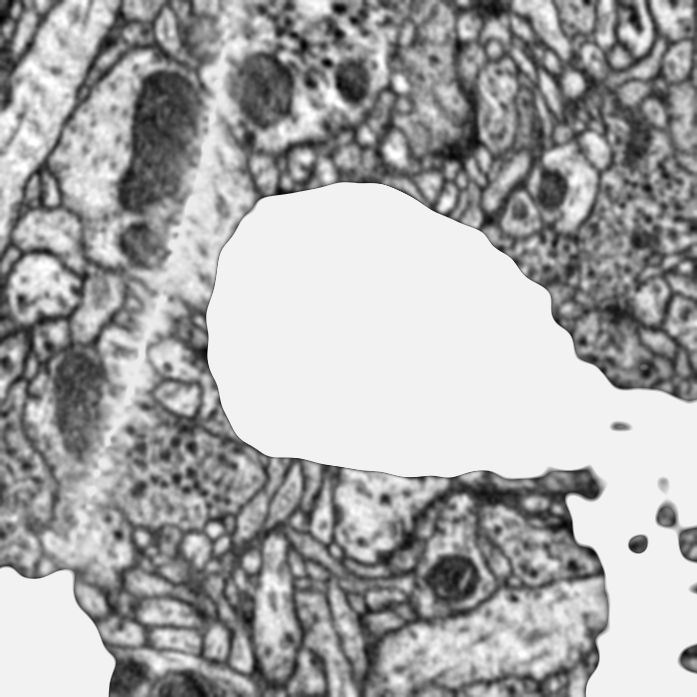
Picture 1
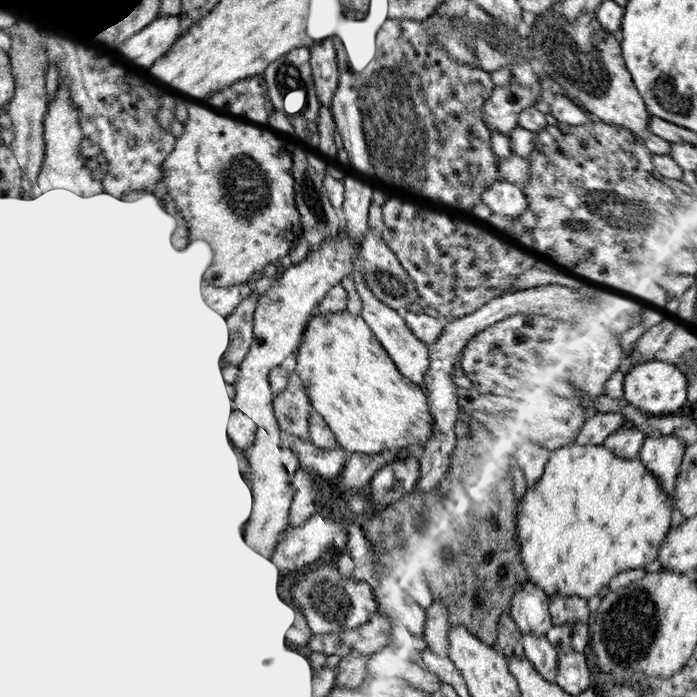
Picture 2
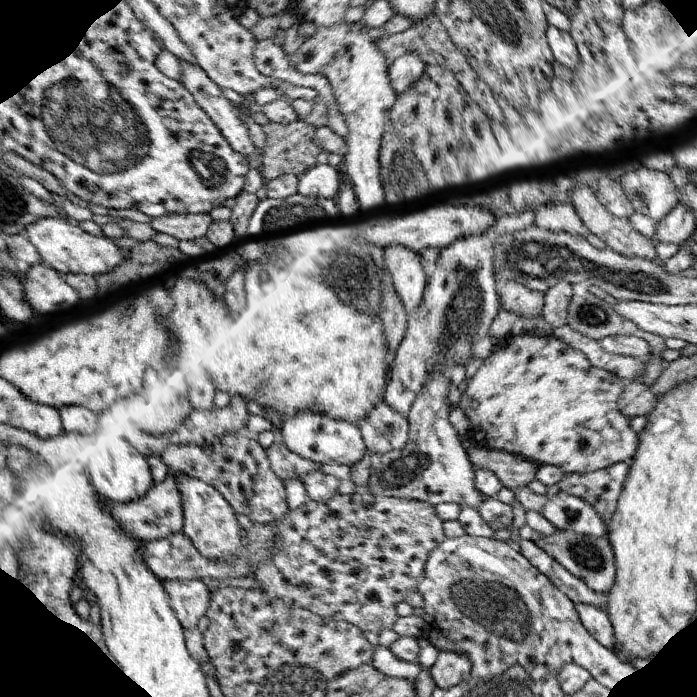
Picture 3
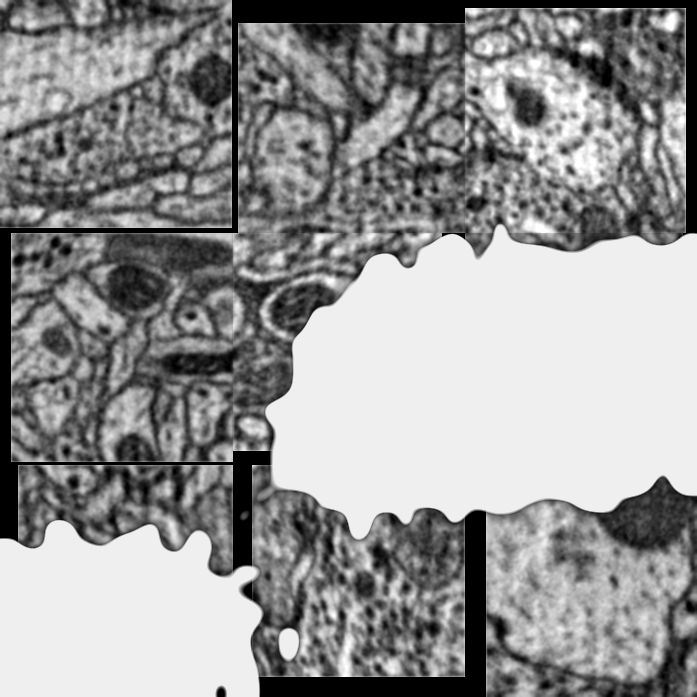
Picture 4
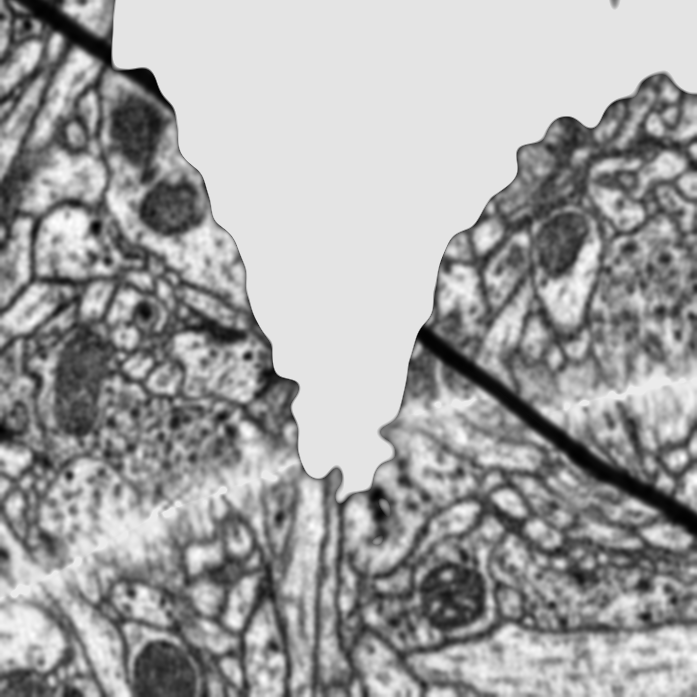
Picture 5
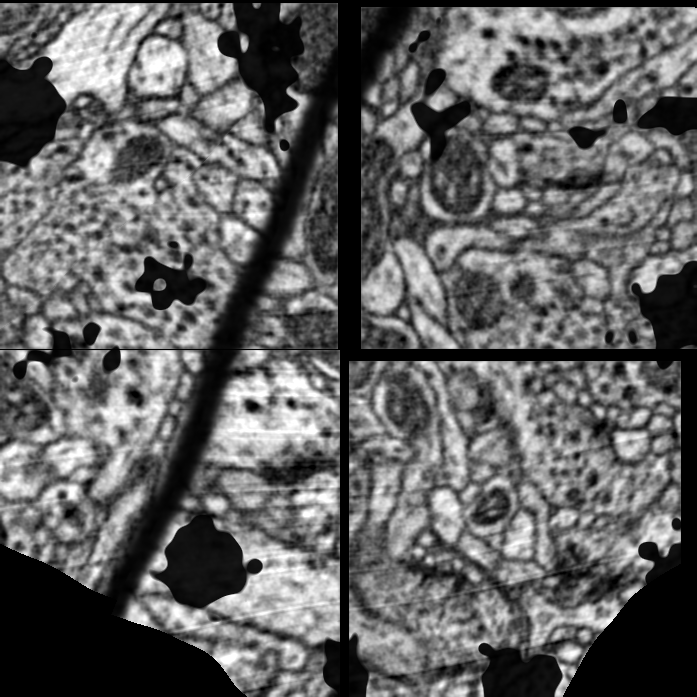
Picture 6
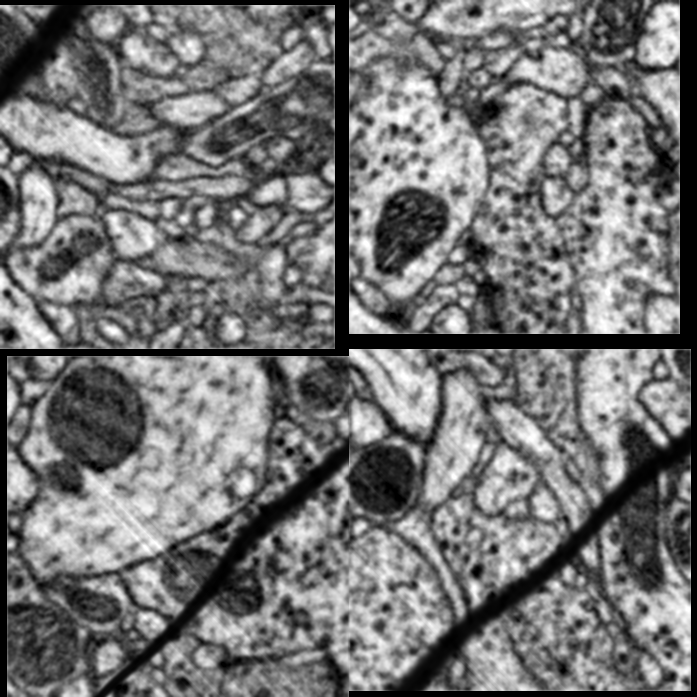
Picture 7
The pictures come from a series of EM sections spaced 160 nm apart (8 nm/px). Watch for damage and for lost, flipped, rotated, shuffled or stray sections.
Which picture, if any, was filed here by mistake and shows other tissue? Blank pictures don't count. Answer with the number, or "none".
none

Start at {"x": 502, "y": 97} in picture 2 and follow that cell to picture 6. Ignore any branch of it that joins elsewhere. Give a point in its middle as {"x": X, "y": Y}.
{"x": 38, "y": 337}

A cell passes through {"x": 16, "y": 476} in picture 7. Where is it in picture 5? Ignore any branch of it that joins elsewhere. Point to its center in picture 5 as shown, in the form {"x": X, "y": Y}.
{"x": 39, "y": 300}

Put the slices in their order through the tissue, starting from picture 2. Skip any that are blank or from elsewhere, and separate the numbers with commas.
2, 3, 6, 1, 5, 4, 7

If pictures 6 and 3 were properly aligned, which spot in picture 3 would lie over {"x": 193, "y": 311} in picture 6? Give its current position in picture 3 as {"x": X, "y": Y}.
{"x": 407, "y": 529}

